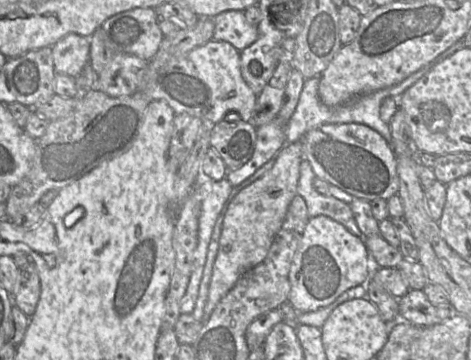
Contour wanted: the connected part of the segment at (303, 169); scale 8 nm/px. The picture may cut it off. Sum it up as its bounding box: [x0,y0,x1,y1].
[297,159,365,241]

